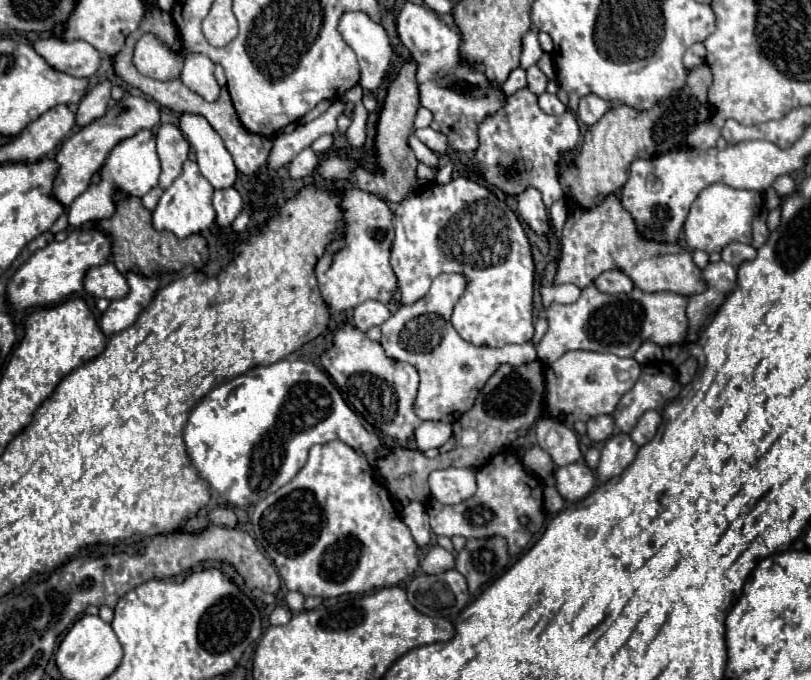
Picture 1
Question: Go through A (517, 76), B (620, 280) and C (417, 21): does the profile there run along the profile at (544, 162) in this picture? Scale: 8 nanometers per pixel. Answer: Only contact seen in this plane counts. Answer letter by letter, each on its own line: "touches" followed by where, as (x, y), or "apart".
A: touches (515, 92)
B: apart
C: touches (481, 122)

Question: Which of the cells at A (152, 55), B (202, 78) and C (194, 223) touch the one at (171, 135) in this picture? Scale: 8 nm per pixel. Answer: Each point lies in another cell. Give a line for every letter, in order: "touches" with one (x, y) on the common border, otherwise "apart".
A: apart
B: apart
C: touches (177, 176)

